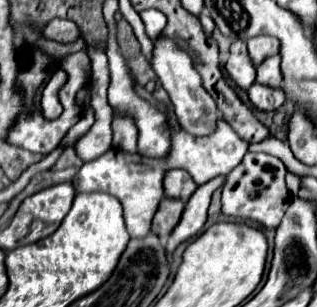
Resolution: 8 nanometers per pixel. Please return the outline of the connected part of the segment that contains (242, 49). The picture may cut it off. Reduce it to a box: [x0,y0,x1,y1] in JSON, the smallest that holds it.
[225,39,255,89]

